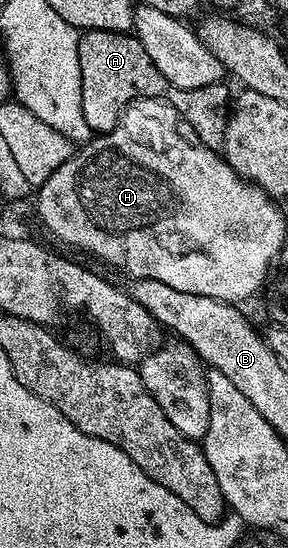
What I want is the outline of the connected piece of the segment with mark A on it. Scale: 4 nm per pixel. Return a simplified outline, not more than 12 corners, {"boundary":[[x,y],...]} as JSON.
{"boundary":[[80,32],[82,115],[114,130],[141,96],[167,99],[223,149],[227,83],[170,87],[128,32]]}

